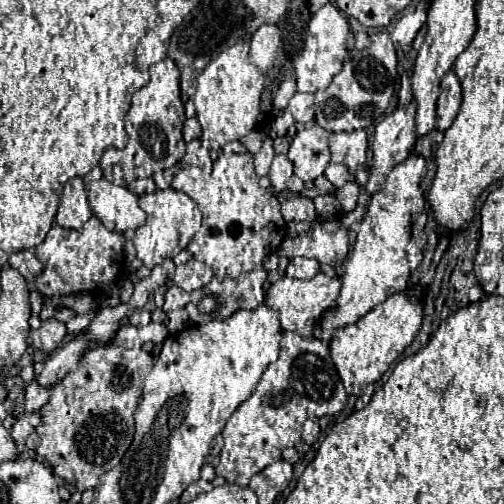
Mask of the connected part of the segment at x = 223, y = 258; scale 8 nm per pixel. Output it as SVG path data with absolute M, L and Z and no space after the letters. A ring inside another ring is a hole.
M223 154L213 172L205 180L203 170L197 166L183 168L173 178L173 188L193 198L203 212L203 224L191 238L189 250L193 258L207 260L215 276L239 278L243 272L251 272L263 264L263 258L273 252L273 246L287 236L285 220L279 212L279 200L275 194L259 186L259 176L253 170L251 154Z

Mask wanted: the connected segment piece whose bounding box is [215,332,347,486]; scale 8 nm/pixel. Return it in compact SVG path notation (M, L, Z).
M283 332L279 346L277 362L267 366L253 396L239 404L221 432L225 446L215 474L227 482L247 486L255 474L277 462L285 448L301 442L301 428L307 418L333 416L347 404L347 392L329 356L329 344L317 338L301 338L299 334Z

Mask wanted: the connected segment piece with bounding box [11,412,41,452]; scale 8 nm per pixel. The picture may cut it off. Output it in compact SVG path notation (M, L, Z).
M31 412L31 414L23 414L21 418L17 418L17 422L11 428L11 436L17 444L17 450L23 452L25 448L25 438L41 424L41 414L39 412Z

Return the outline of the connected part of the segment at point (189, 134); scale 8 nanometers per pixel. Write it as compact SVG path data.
M189 118L189 120L185 122L183 136L185 136L185 142L187 142L187 144L189 144L191 140L195 140L195 138L201 138L201 124L197 122L197 118Z

